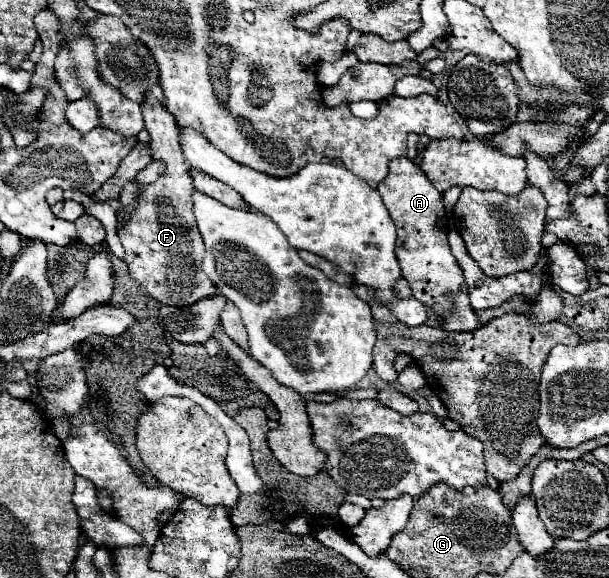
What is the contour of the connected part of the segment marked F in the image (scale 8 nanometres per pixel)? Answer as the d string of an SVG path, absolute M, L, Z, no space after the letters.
M147 96L141 104L145 128L149 132L149 148L153 160L165 164L163 176L157 182L145 186L141 196L135 196L135 182L125 184L119 202L131 204L137 198L137 208L131 214L127 226L121 230L121 244L125 248L125 264L129 266L131 276L147 288L147 292L169 306L191 306L207 296L215 294L215 286L201 270L203 260L203 240L199 236L191 192L193 180L189 176L189 166L185 164L183 152L179 148L179 128L175 118L155 100L155 96Z

